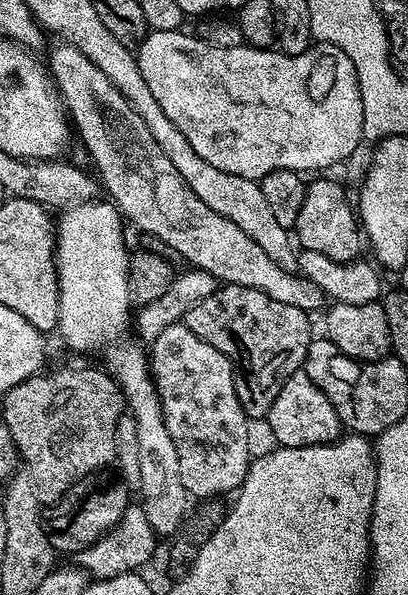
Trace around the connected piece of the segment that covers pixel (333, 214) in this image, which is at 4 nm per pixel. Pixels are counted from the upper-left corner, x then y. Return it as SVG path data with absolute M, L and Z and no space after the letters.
M318 176L313 183L307 185L304 202L301 204L300 214L297 217L293 231L297 245L304 250L320 252L322 255L328 256L329 259L337 262L355 261L361 254L360 244L362 245L362 233L359 219L357 218L353 205L348 204L348 198L338 182L326 178L330 176Z

